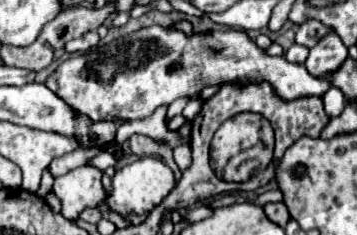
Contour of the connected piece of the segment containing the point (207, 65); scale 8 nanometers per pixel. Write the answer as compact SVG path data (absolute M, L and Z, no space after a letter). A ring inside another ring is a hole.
M161 25L139 29L109 45L101 45L87 55L63 61L57 71L49 75L45 85L75 111L85 113L95 121L133 121L151 115L159 105L169 105L177 97L197 97L207 85L237 81L269 81L275 91L279 91L281 99L323 95L329 89L329 81L311 77L303 65L289 63L285 57L265 55L245 31L227 29L187 39L185 35L179 35L179 31L167 31ZM171 63L179 63L179 67L167 71Z

